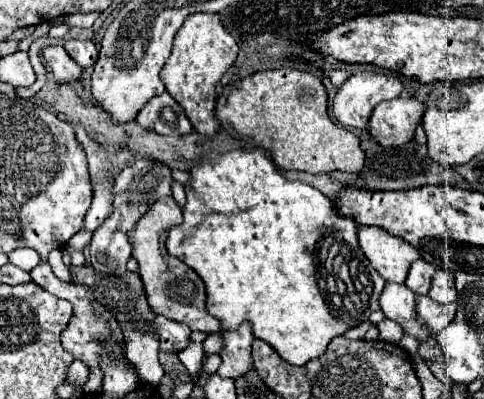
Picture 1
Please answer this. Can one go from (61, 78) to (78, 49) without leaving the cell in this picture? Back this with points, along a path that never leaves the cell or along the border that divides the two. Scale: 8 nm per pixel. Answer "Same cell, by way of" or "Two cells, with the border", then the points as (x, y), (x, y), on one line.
Two cells, with the border (62, 43), (68, 56), (71, 56), (72, 60), (77, 62), (77, 65), (80, 65), (83, 69)

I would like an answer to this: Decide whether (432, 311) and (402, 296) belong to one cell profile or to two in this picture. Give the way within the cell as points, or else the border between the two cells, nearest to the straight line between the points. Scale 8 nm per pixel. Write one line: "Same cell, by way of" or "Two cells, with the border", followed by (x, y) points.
Two cells, with the border (417, 295), (417, 317), (420, 318), (421, 323), (425, 325), (427, 329), (429, 329), (429, 333), (432, 333), (432, 337)

